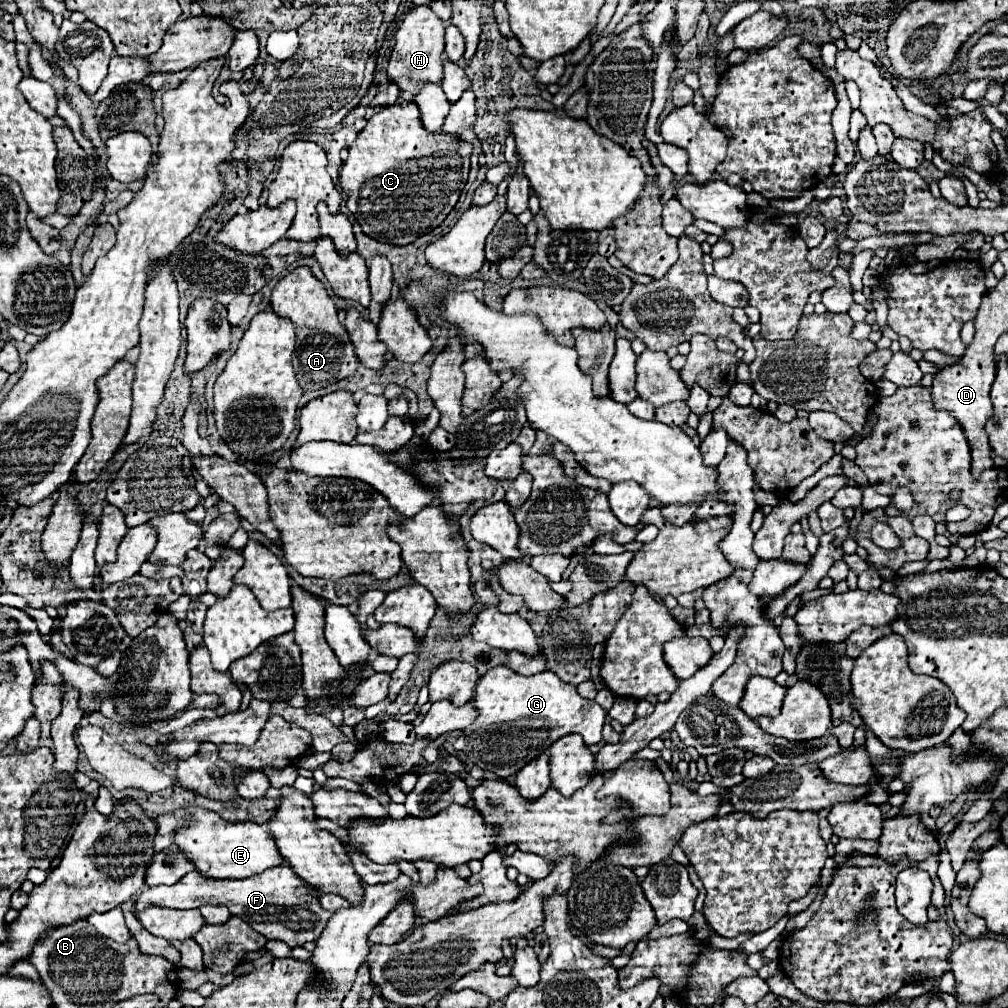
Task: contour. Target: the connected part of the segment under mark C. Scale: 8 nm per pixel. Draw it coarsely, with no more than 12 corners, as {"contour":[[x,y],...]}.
{"contour":[[380,106],[340,170],[364,234],[410,244],[468,180],[470,142]]}

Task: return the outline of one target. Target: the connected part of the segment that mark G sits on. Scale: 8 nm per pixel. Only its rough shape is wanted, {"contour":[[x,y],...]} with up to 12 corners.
{"contour":[[488,670],[468,758],[510,778],[606,712],[554,672]]}

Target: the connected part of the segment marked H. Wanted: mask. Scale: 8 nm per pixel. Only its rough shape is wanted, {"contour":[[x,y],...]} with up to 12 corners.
{"contour":[[414,6],[394,36],[388,78],[418,94],[442,80],[444,24]]}

